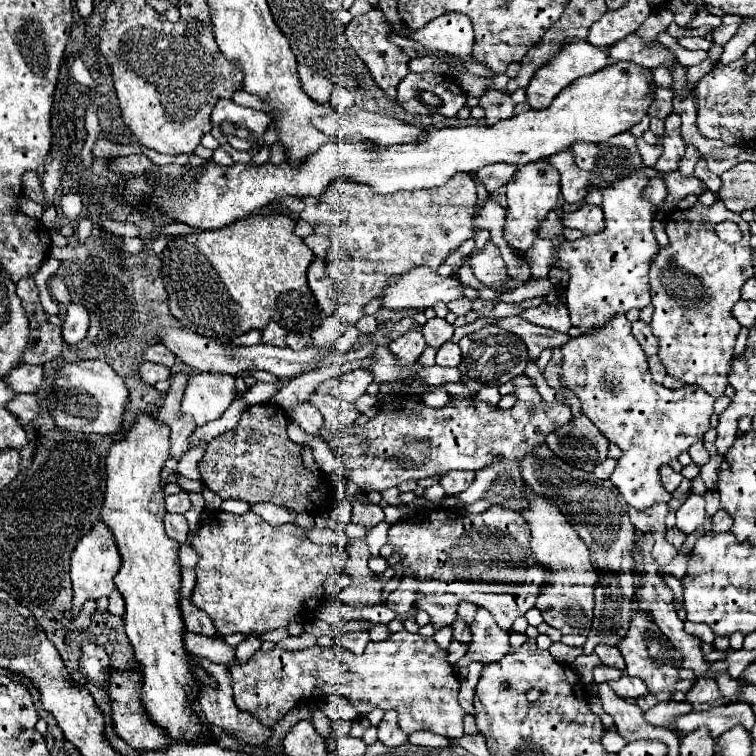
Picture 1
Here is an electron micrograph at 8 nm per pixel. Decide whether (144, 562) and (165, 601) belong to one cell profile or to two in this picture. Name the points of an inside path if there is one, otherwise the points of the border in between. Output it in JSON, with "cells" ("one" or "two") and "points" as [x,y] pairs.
{"cells":"one","points":[[149,584]]}

